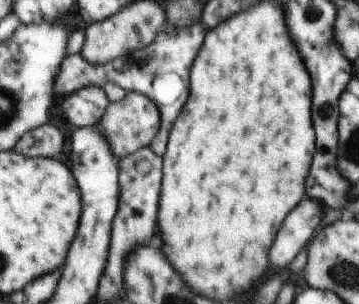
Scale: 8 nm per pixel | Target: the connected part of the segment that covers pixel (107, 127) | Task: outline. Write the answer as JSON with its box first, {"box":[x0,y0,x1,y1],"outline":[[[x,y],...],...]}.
{"box":[99,91,160,160],"outline":[[[127,91],[123,100],[110,105],[110,109],[106,111],[99,126],[110,142],[115,156],[121,160],[144,147],[150,147],[160,128],[160,113],[157,104],[146,95],[136,91]]]}

